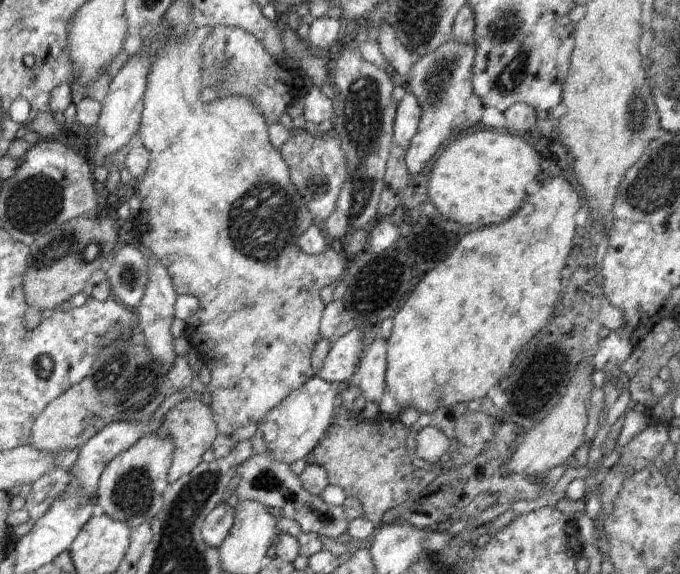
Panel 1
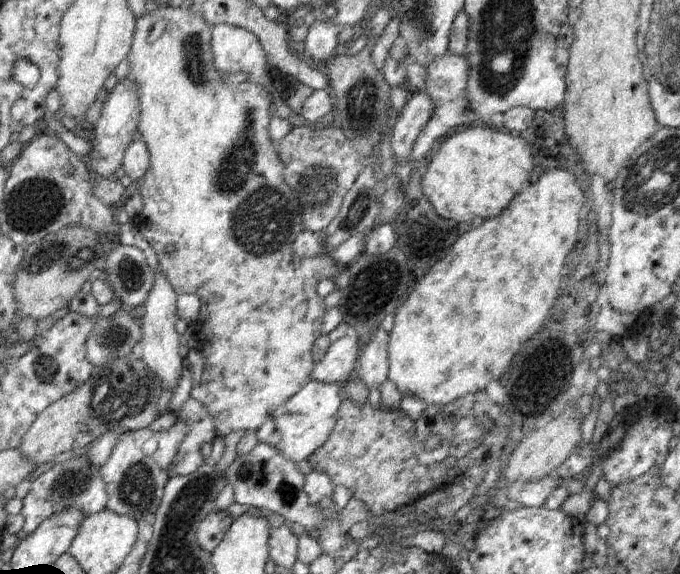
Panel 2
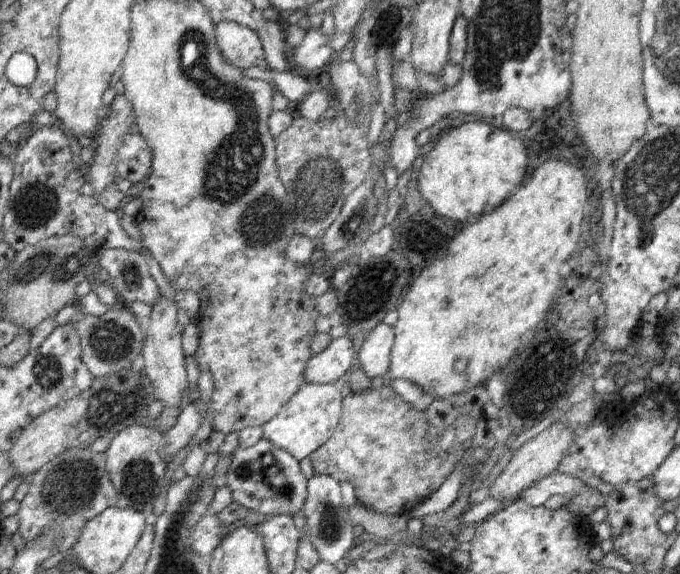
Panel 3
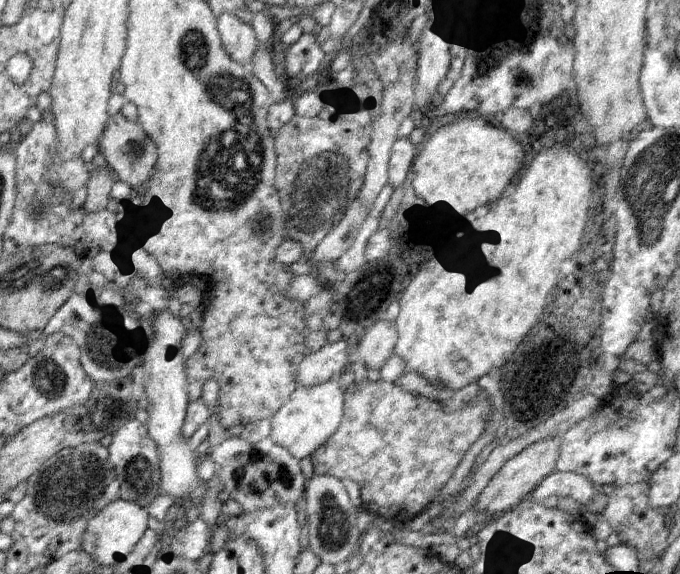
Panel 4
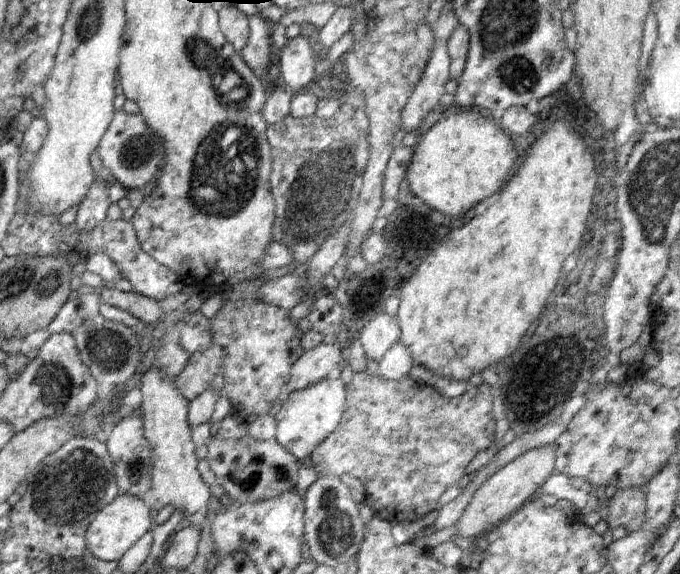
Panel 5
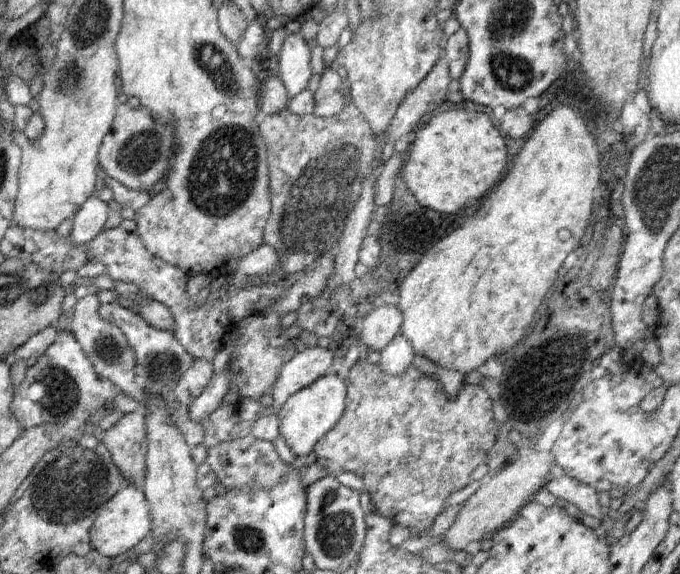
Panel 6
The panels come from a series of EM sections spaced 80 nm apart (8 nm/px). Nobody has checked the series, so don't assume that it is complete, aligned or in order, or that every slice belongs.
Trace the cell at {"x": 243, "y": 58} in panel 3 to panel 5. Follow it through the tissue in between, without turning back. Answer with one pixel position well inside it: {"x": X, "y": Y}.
{"x": 234, "y": 24}

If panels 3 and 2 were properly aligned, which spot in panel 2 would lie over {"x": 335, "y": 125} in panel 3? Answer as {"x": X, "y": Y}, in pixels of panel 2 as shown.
{"x": 335, "y": 125}

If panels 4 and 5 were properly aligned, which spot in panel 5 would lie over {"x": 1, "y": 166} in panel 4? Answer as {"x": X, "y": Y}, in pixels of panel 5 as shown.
{"x": 1, "y": 166}

